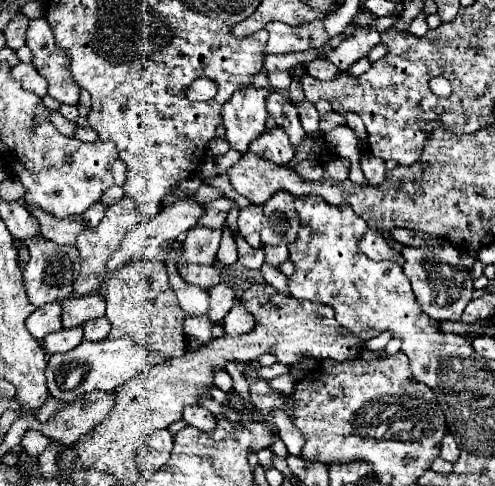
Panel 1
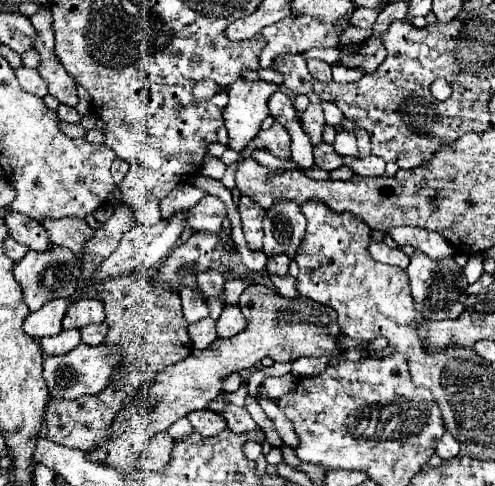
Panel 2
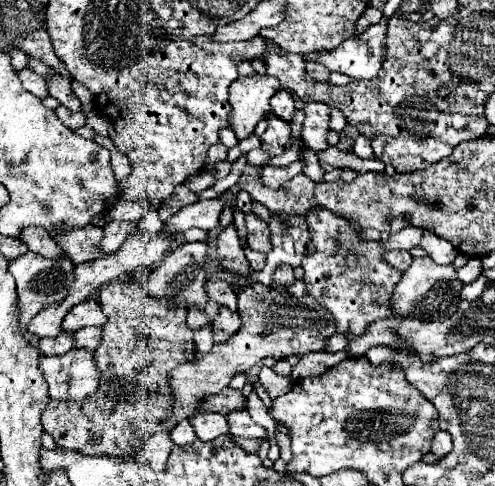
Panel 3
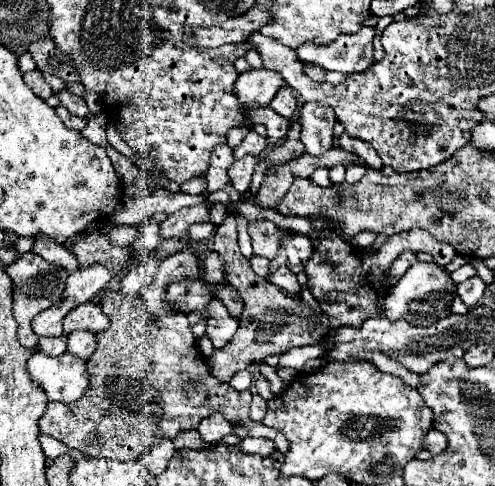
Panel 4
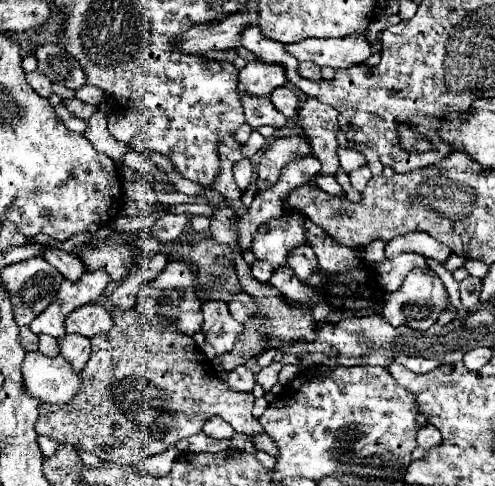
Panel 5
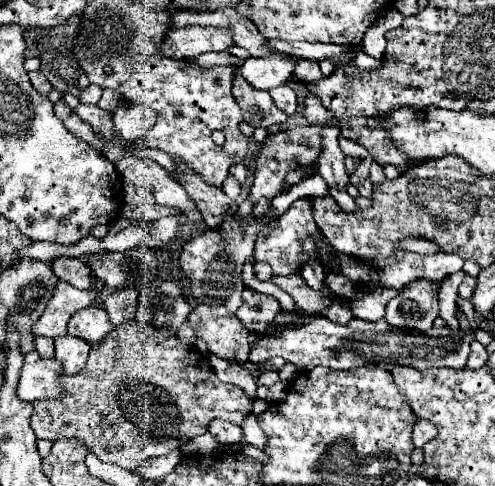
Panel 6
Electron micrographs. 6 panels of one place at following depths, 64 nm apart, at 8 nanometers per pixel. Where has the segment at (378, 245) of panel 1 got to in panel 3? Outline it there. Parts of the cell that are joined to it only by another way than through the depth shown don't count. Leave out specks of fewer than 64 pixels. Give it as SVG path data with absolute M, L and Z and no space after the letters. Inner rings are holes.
M394 250L394 252L388 252L386 258L388 258L390 266L394 266L396 270L402 270L402 272L412 264L412 256L410 256L410 252L406 252L406 250Z

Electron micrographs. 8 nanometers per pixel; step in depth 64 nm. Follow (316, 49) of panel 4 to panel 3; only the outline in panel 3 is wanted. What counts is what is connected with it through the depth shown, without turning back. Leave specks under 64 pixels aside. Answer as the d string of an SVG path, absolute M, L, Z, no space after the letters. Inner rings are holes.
M386 20L366 28L362 34L344 40L330 52L310 52L304 54L304 60L324 64L330 72L336 70L350 78L372 78L378 74L382 56L384 56L384 34Z

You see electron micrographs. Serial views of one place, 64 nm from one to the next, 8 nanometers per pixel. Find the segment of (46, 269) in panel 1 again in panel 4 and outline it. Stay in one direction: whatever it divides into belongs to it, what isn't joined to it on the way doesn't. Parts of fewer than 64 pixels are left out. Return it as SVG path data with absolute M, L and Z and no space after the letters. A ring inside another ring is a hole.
M26 252L22 258L18 258L10 266L6 266L4 270L12 278L12 284L14 284L12 298L14 298L14 318L18 322L18 340L26 348L34 350L38 346L38 336L32 332L30 322L32 322L32 318L36 314L40 314L42 310L50 308L52 304L56 304L60 300L64 284L66 284L66 278L68 278L68 272L54 266L54 264L48 264L42 256L38 256L34 252Z

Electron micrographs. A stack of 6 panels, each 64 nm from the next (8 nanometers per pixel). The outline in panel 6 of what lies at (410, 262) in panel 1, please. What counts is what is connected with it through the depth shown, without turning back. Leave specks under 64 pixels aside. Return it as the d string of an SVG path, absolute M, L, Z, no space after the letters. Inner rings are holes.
M428 280L412 282L410 288L392 298L386 306L386 322L394 328L428 330L438 316L438 284Z

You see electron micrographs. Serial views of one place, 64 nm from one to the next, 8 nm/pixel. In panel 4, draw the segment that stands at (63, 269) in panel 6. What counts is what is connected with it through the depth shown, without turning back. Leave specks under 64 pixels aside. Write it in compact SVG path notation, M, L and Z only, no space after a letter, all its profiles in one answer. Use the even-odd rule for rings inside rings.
M44 234L36 238L32 252L40 254L46 262L56 264L58 268L68 270L70 274L72 274L72 272L76 272L76 270L80 268L80 266L76 264L76 258L72 256L72 252L68 252L64 246L60 246L58 242L54 242L52 238L48 238L48 236L44 236Z

